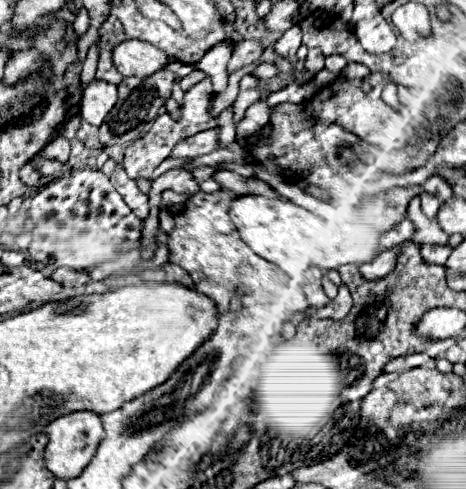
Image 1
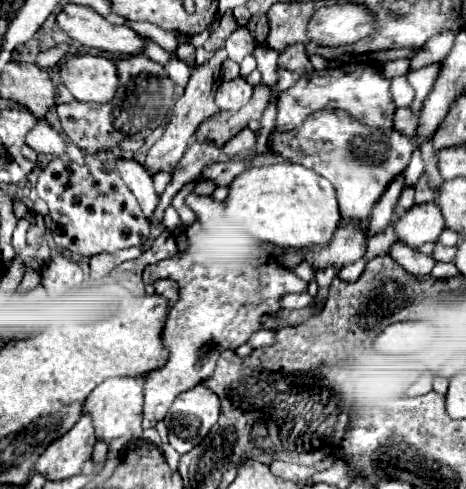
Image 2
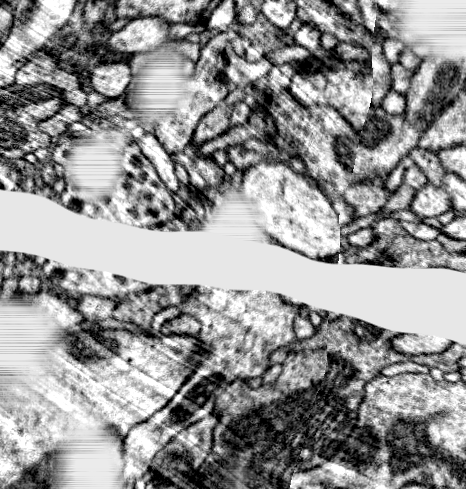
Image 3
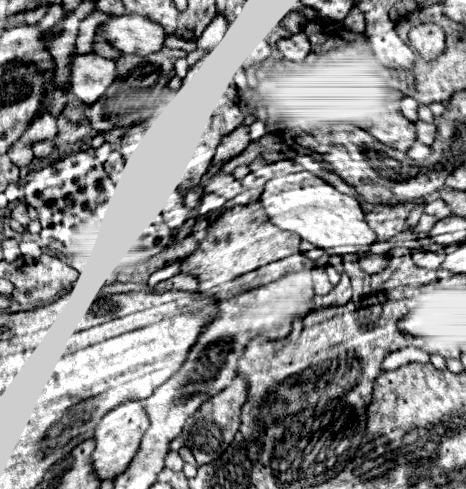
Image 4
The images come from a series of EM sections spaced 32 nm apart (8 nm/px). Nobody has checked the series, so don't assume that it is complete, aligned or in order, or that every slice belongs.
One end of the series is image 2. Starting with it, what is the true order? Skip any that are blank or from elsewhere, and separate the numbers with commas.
2, 3, 4, 1

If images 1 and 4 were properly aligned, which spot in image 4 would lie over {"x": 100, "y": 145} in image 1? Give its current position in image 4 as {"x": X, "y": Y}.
{"x": 94, "y": 129}

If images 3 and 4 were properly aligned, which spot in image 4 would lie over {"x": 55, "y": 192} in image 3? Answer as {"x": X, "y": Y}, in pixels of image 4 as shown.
{"x": 33, "y": 233}

